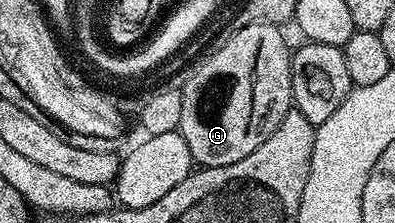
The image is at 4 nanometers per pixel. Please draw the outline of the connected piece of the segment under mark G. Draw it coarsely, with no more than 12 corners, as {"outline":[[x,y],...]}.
{"outline":[[254,23],[182,83],[193,164],[242,161],[293,110],[283,30]]}

